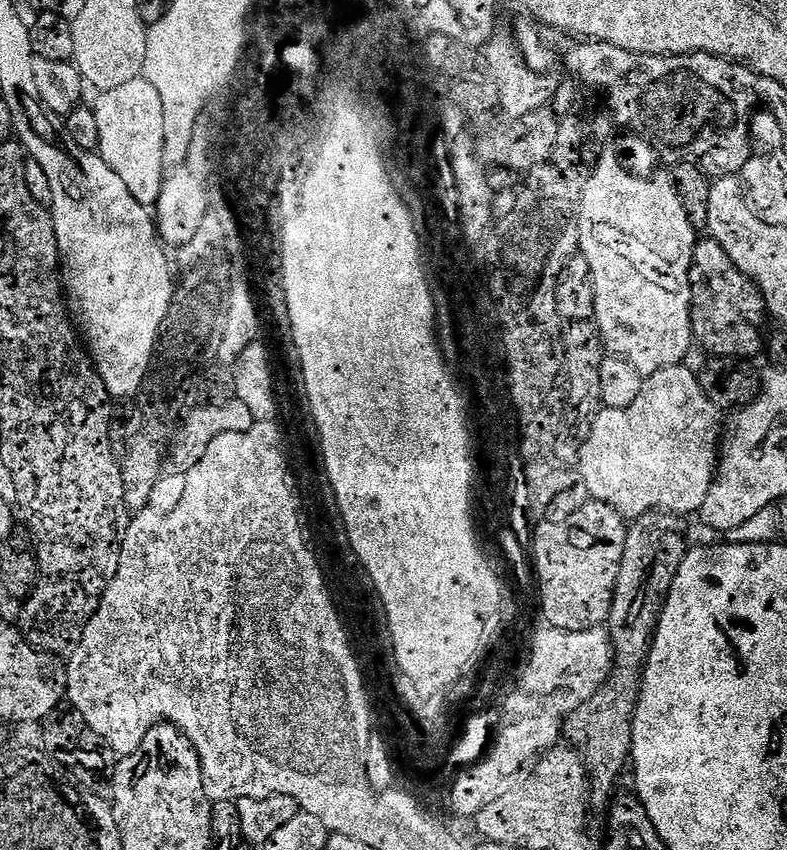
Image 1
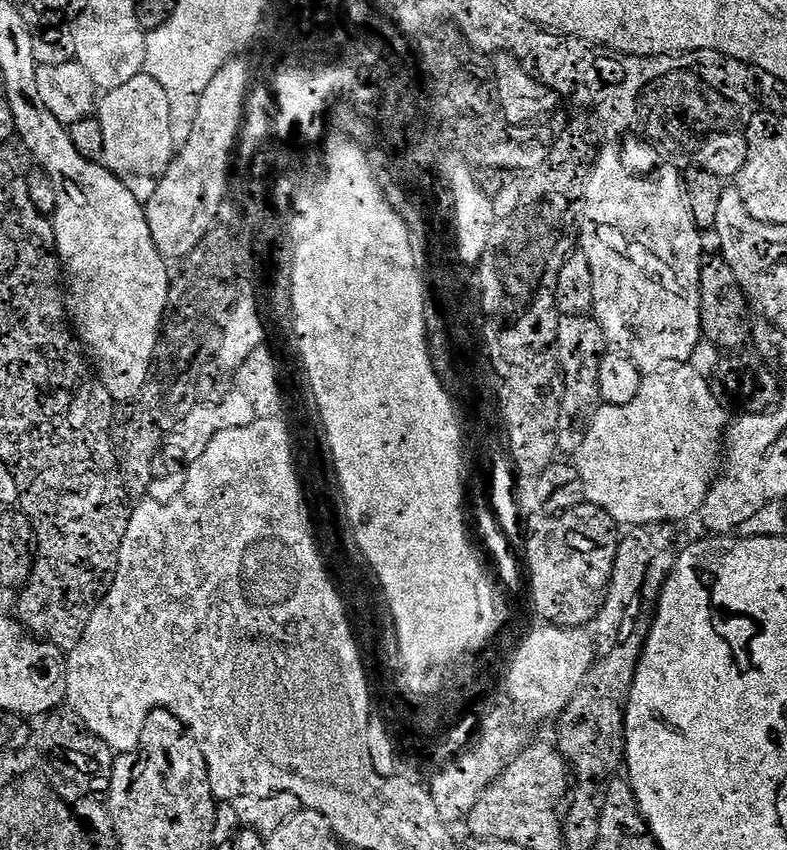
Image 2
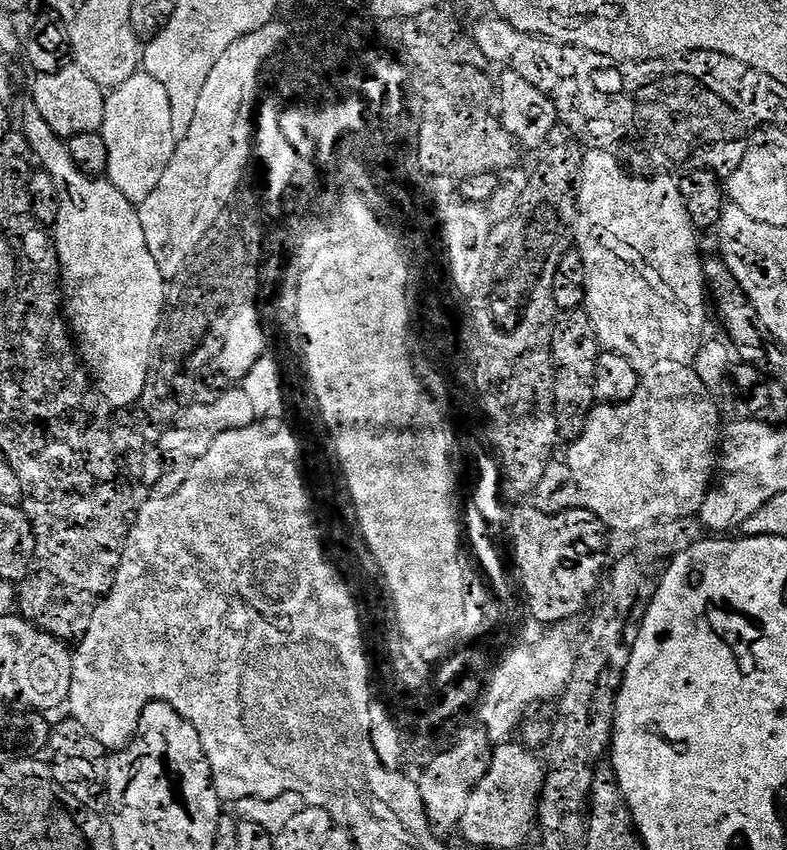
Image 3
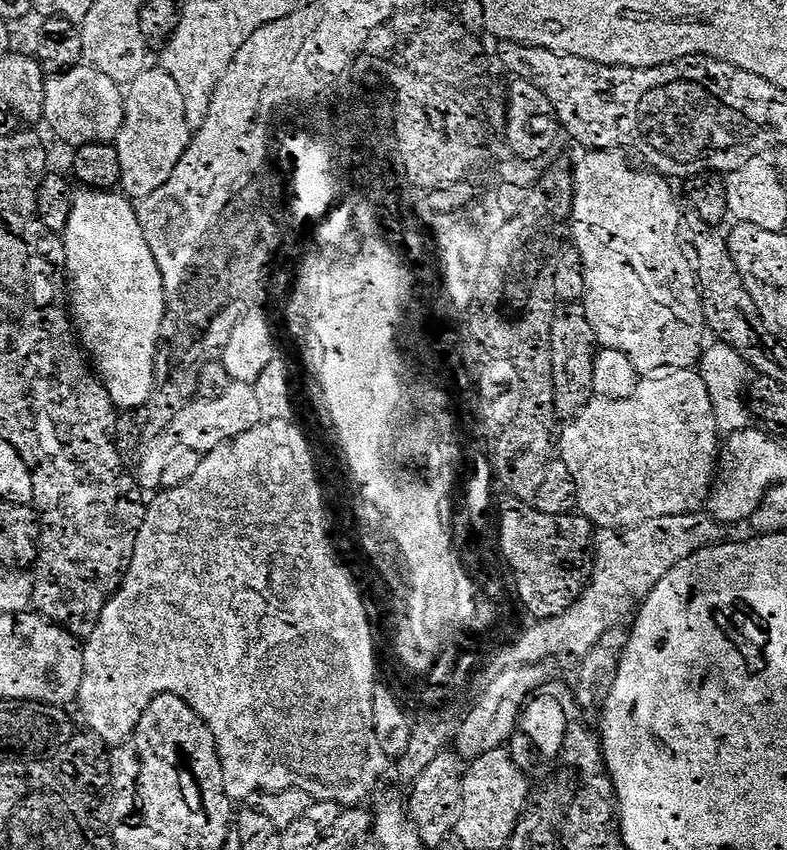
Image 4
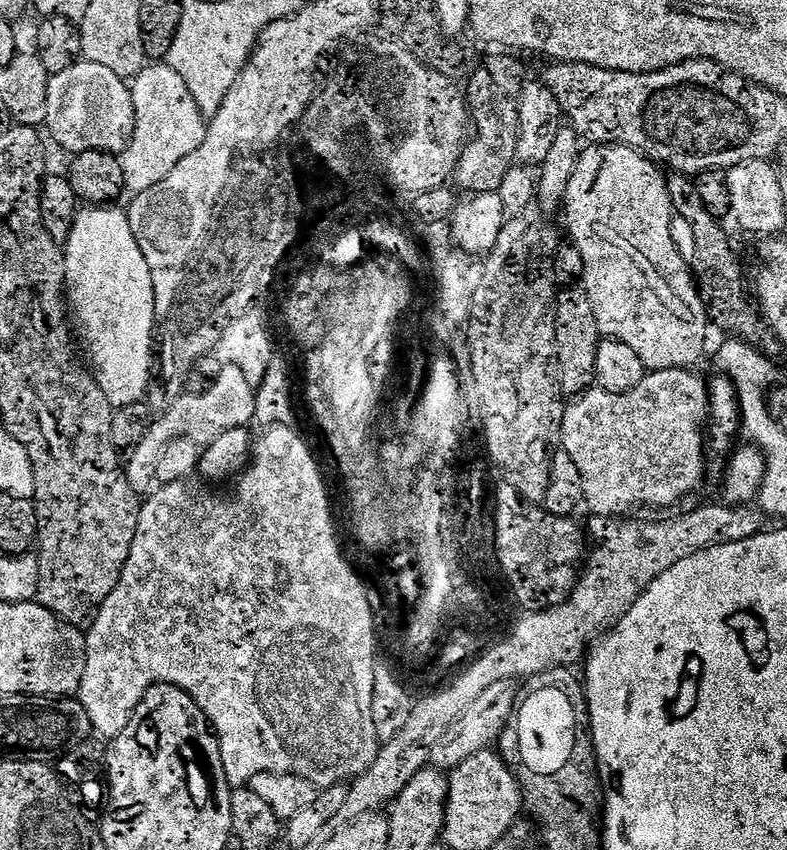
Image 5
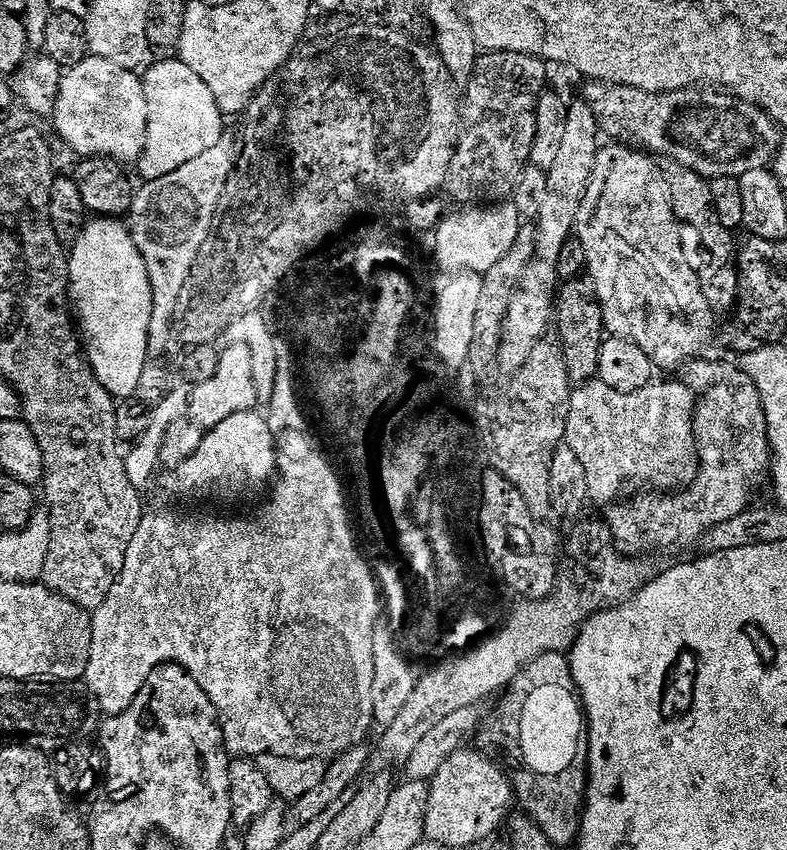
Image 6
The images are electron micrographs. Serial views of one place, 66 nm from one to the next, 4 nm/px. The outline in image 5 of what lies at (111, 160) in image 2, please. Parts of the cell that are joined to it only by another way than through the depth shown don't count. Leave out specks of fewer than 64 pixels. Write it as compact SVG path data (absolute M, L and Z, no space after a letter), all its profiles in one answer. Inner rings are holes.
M166 62L148 64L134 77L130 87L136 121L132 131L132 141L122 153L121 166L125 172L125 189L135 194L150 190L150 186L158 186L158 182L162 182L162 178L166 178L166 174L170 174L174 166L178 166L184 158L194 154L198 146L202 146L206 131L206 118L198 110L198 102L194 102L194 94L190 94L186 82Z

